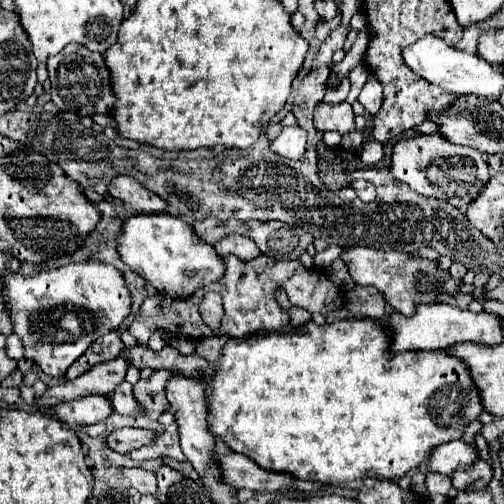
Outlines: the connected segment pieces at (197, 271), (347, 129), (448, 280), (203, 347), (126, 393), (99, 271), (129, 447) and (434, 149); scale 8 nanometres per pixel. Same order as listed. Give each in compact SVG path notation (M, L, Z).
M168 213L132 215L122 227L118 253L132 271L172 299L192 297L196 289L222 279L226 271L224 259L216 253L216 249L202 241L186 221Z
M320 103L314 109L314 125L320 131L338 131L340 135L348 135L352 131L356 131L354 125L356 113L352 109L350 103L338 103L338 105L328 105L328 103Z
M356 245L342 253L342 261L346 263L356 285L376 287L386 295L386 301L406 317L412 317L416 307L422 303L438 303L438 295L442 293L460 293L460 287L464 285L462 279L454 279L450 271L442 269L436 261L428 261L404 251L382 251Z
M212 335L212 337L206 337L206 339L198 339L196 341L196 353L202 355L204 359L208 359L214 367L218 364L218 355L224 347L228 337L226 335L218 337L218 335Z
M124 381L116 391L114 395L110 397L112 401L112 407L116 413L122 413L122 415L128 415L128 417L136 417L136 415L142 415L142 405L136 401L134 393L132 393L132 387L128 381Z
M100 261L48 269L32 277L6 273L2 289L10 299L14 333L24 341L24 357L38 363L54 381L64 381L68 367L92 341L108 331L116 331L132 309L132 295L124 275L114 265Z
M124 427L108 435L108 447L112 447L118 453L130 453L142 445L150 445L156 439L156 435L158 435L156 431Z
M440 133L400 139L394 147L390 169L398 181L410 185L410 189L414 189L416 193L424 197L450 201L462 213L466 213L470 203L478 197L478 193L482 193L482 189L488 185L492 177L482 153L470 147L454 145Z

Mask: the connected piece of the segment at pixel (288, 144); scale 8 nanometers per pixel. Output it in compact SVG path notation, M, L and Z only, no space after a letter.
M298 125L284 127L282 133L272 141L272 149L284 159L302 159L306 151L306 131Z

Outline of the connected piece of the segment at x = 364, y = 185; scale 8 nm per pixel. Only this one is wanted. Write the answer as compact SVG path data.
M360 179L360 181L354 181L354 183L352 183L352 187L356 189L356 195L358 195L358 199L360 199L360 201L370 203L370 201L374 201L374 199L376 199L376 187L374 187L370 181Z

